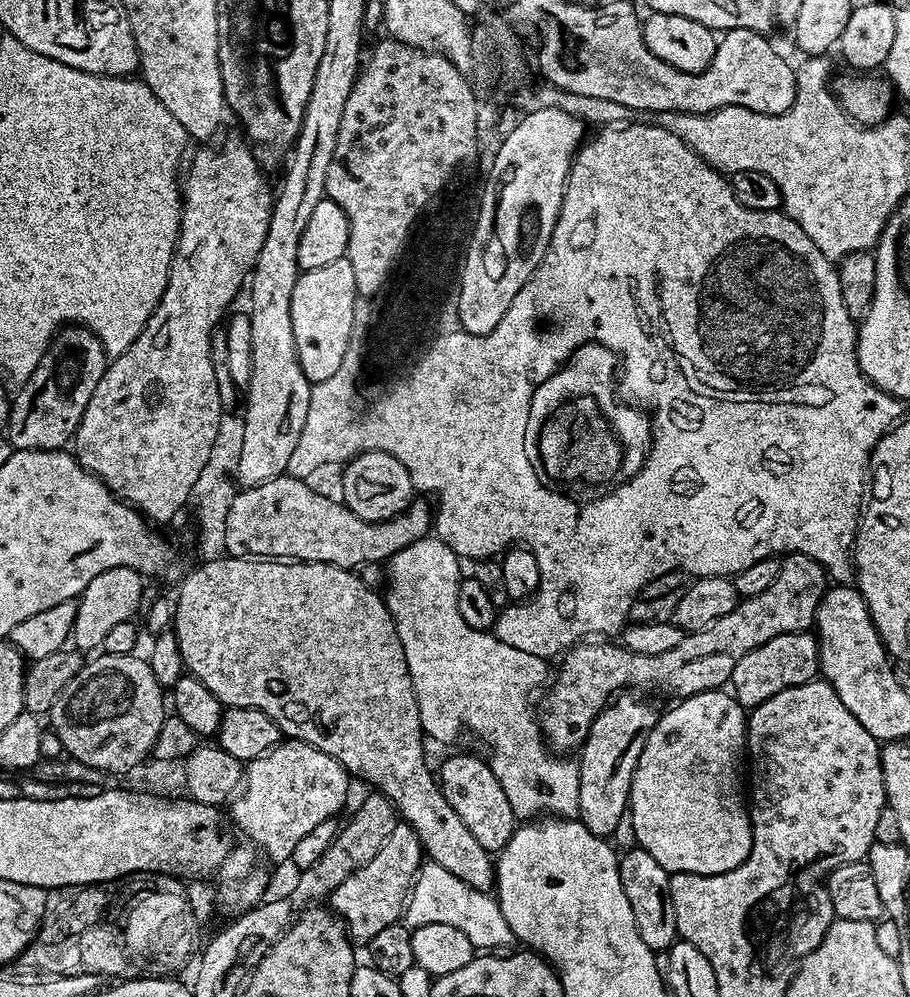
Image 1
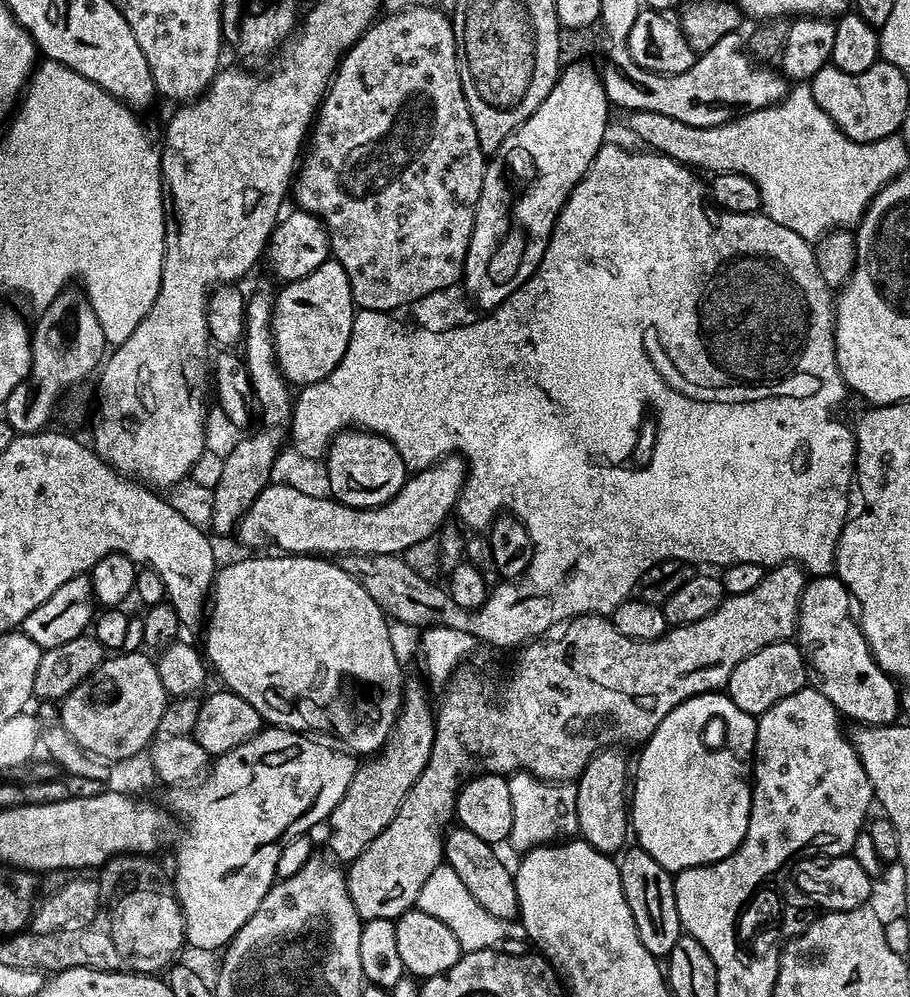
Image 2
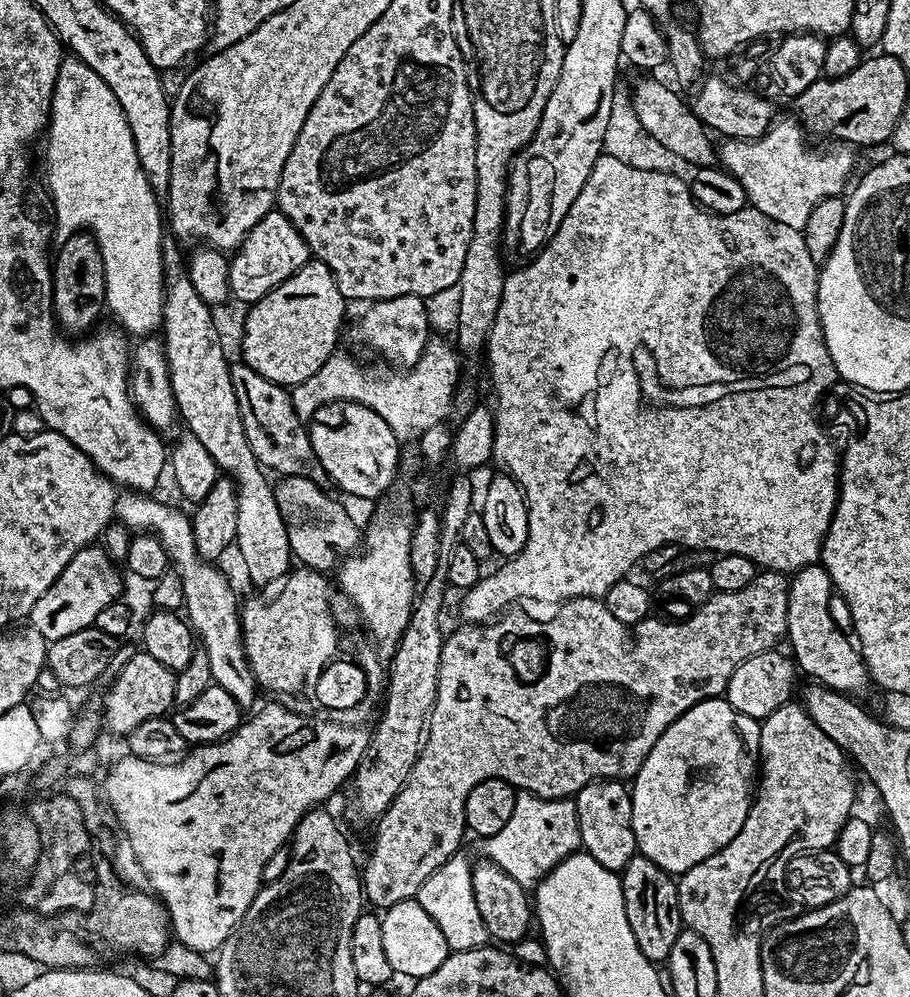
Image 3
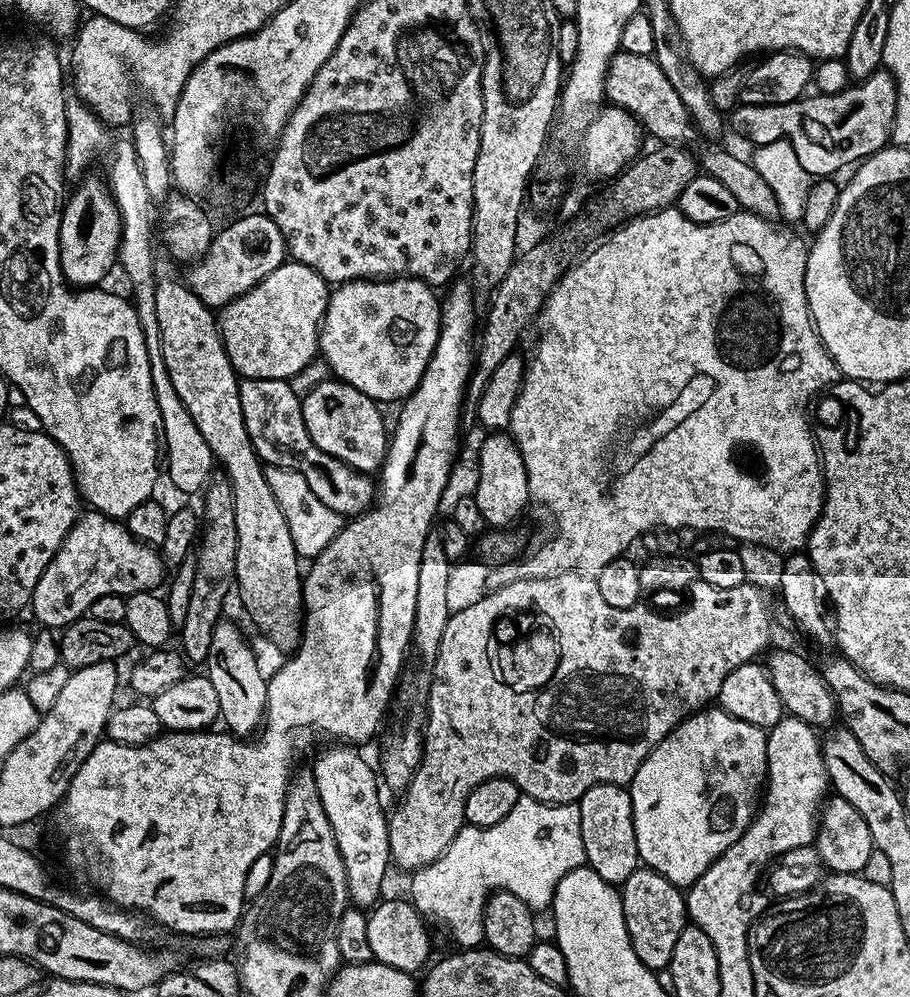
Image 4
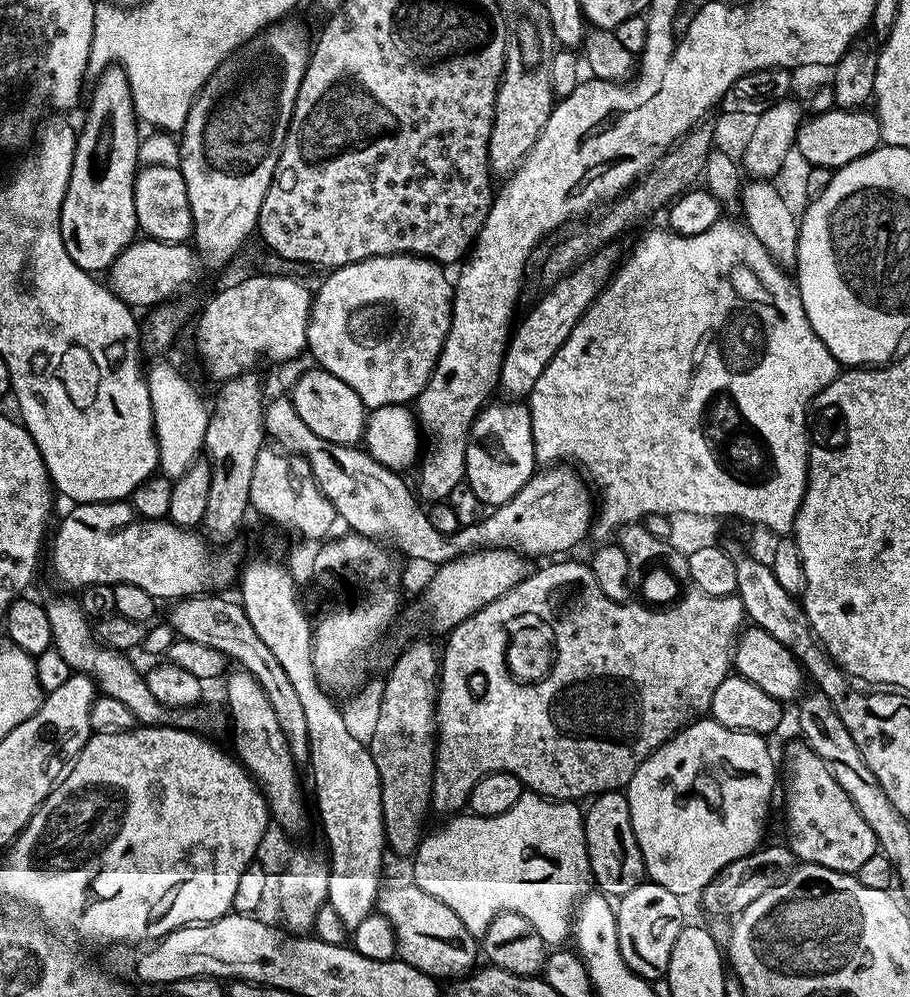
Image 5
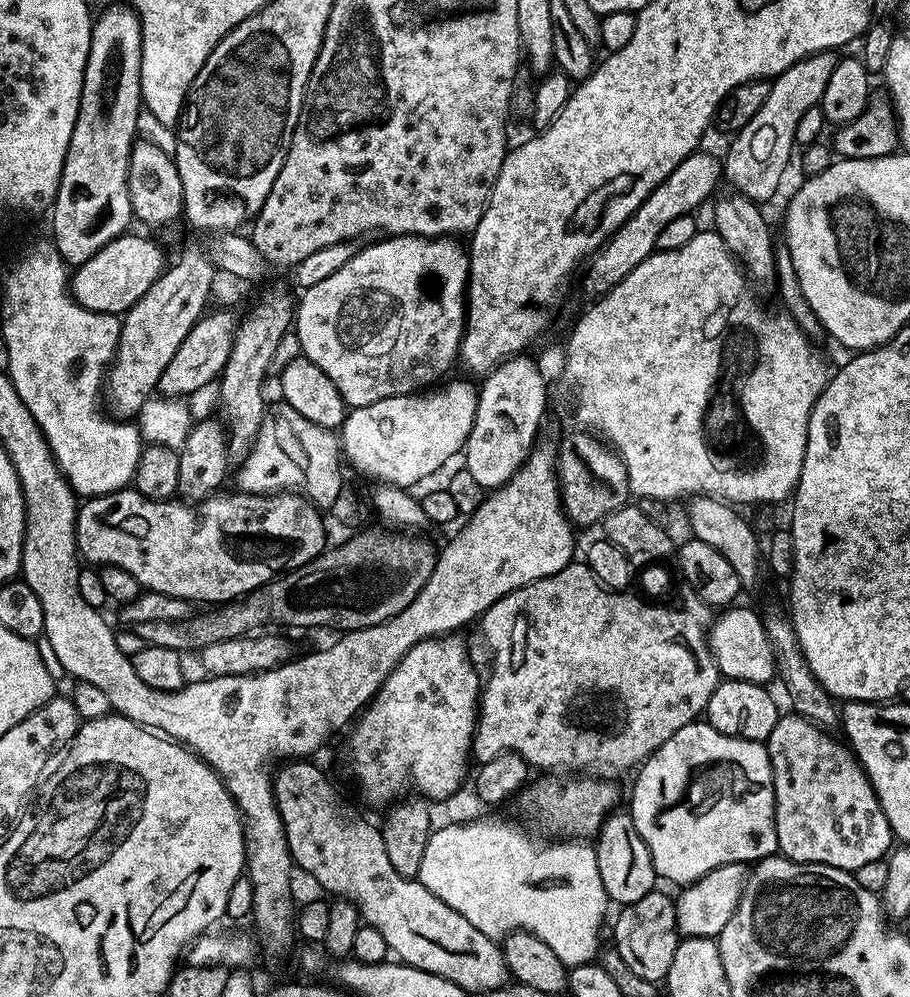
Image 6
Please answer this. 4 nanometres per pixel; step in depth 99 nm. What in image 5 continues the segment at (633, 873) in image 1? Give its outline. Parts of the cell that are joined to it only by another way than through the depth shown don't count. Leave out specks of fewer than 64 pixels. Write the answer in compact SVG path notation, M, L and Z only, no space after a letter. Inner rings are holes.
M642 882L630 890L630 894L619 897L615 905L618 922L618 946L626 966L637 972L643 980L663 981L668 974L670 954L674 951L674 941L686 927L681 897L670 894L666 886Z

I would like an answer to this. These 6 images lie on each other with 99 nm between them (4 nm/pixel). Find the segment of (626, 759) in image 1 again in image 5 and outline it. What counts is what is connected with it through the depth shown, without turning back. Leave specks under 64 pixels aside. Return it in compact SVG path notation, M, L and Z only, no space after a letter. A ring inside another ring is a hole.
M623 791L602 792L591 801L583 813L584 833L588 847L588 861L595 887L609 898L619 898L630 894L634 886L645 879L644 859L634 834L630 818L630 806Z

